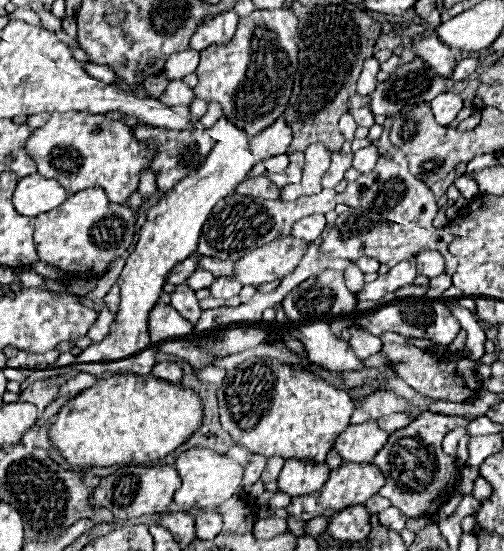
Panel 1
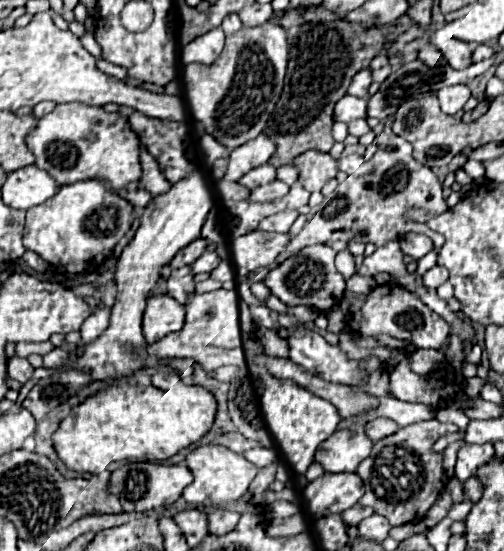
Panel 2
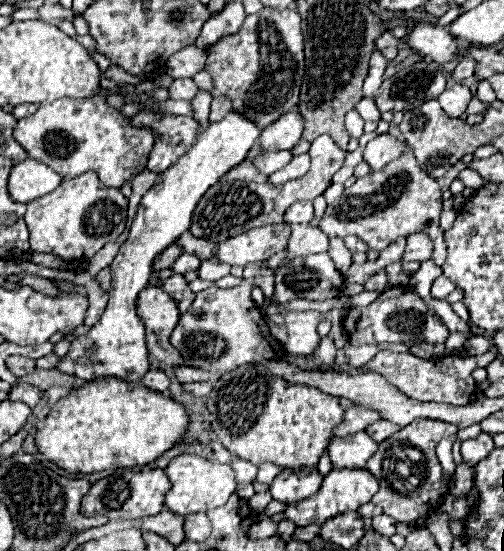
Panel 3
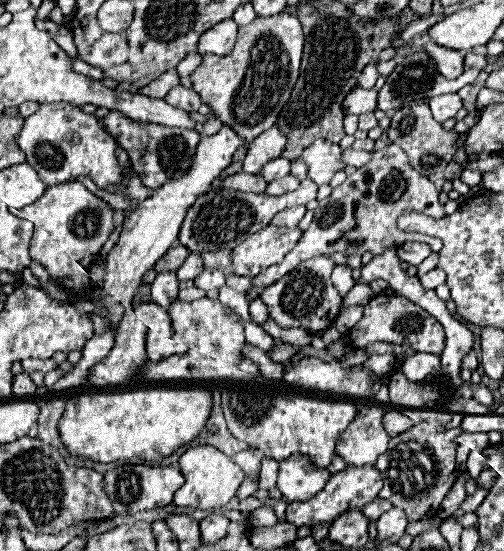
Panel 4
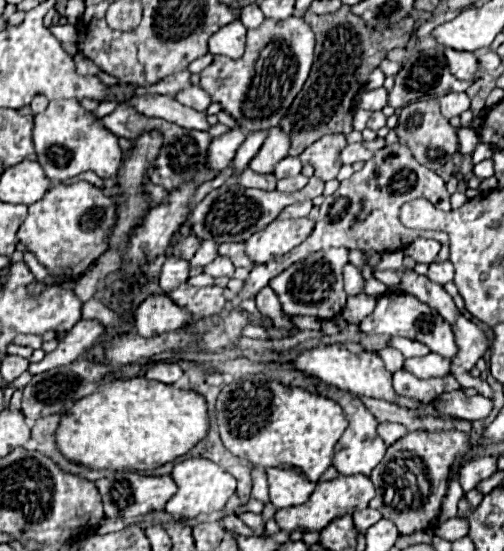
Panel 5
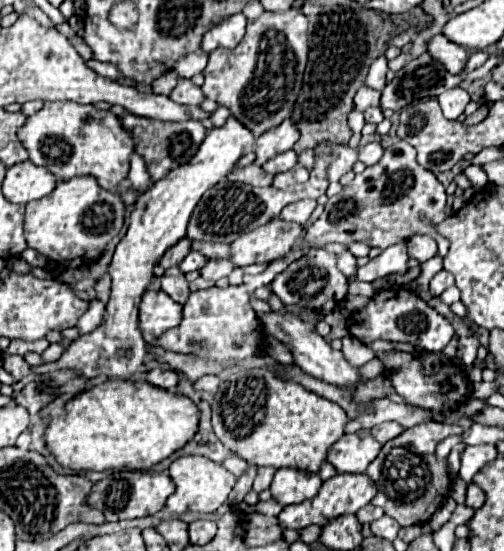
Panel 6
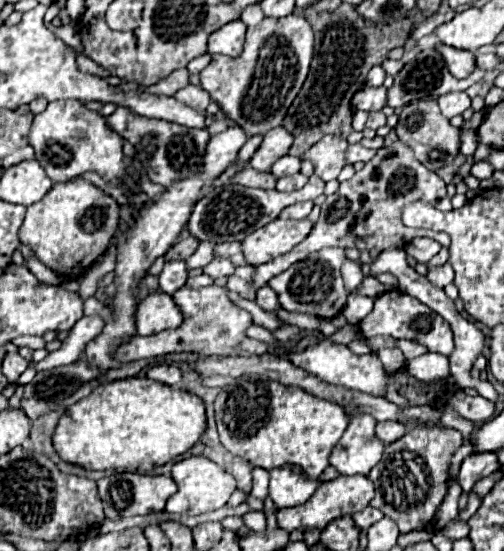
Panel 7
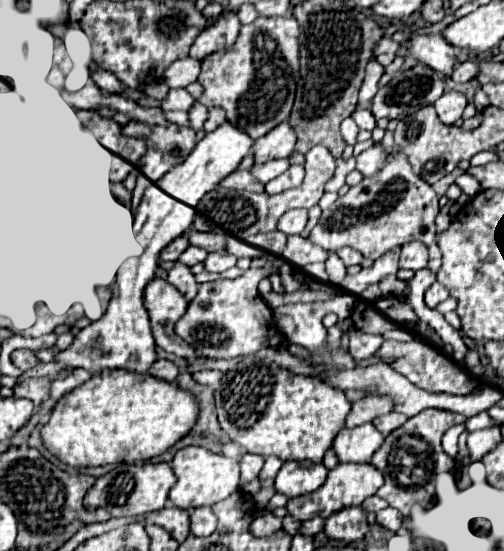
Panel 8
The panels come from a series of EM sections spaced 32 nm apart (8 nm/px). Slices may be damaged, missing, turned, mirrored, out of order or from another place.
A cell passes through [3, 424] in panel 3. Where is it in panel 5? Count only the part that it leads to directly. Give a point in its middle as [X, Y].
[8, 432]

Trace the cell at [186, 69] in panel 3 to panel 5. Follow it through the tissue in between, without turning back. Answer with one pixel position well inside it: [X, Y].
[197, 67]

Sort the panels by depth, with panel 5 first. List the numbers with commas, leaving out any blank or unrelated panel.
5, 7, 4, 2, 6, 1, 8, 3

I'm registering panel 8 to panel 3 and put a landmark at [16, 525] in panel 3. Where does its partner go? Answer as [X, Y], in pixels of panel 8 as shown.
[18, 522]

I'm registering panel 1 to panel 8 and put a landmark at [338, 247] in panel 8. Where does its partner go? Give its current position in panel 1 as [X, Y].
[355, 254]

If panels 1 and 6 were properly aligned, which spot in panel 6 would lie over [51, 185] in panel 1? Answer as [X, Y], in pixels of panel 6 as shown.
[42, 172]

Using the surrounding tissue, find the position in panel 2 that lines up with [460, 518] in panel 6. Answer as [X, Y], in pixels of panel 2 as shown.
[456, 514]

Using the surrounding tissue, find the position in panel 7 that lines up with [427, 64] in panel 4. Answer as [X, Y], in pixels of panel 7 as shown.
[435, 62]

